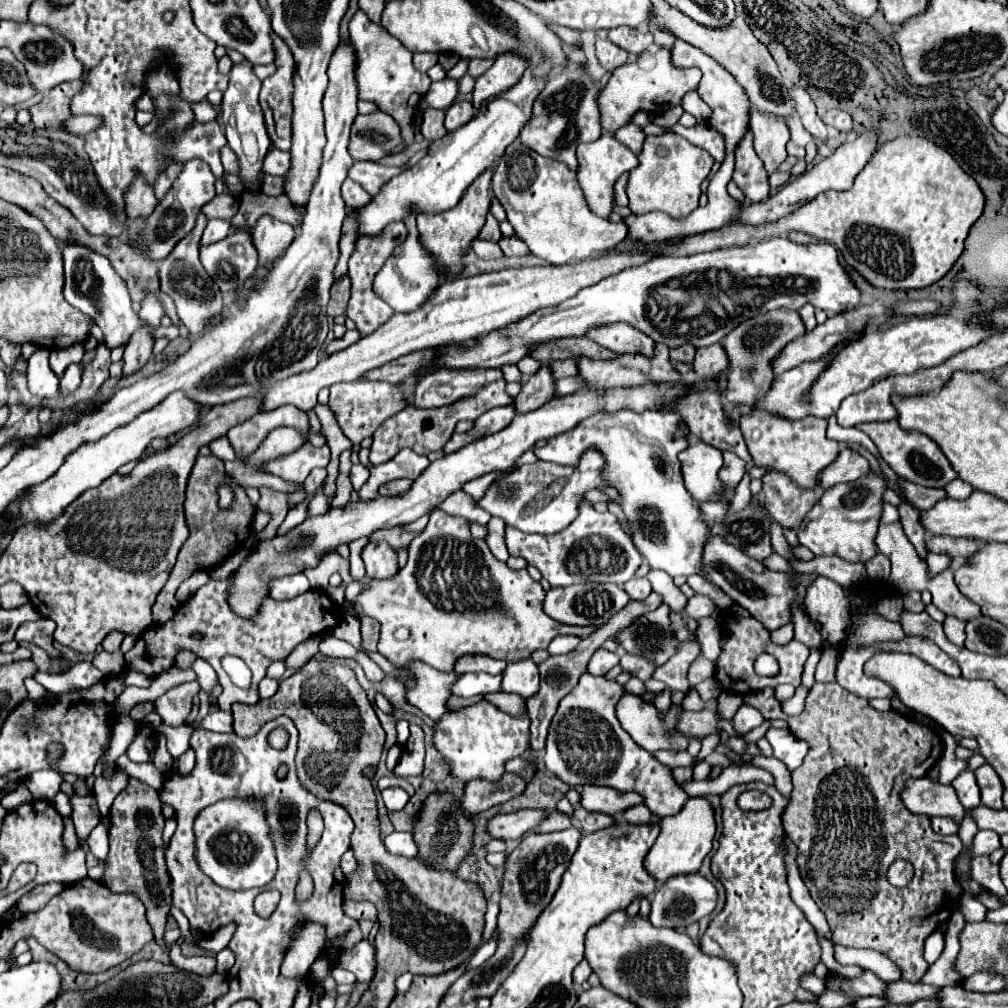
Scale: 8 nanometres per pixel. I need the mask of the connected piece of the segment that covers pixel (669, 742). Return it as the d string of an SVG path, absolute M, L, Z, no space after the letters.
M624 695L616 707L616 715L622 723L622 727L628 731L628 735L646 751L656 753L656 751L686 751L688 747L688 737L682 735L676 725L680 719L680 713L684 711L682 705L670 705L670 709L660 715L660 711L656 709L654 703L646 703L642 697L638 695Z

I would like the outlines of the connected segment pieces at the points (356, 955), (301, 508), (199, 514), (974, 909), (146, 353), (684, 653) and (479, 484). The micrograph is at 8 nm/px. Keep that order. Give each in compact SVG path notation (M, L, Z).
M364 939L354 949L342 951L336 959L336 967L352 971L356 975L356 983L370 983L376 971L376 953L372 951L372 945Z
M306 495L306 499L304 499L302 503L298 503L298 507L292 507L292 509L288 511L288 515L286 515L284 523L282 523L282 525L280 525L280 529L278 529L278 535L286 533L288 529L292 529L294 525L298 525L298 523L302 523L302 521L306 519L306 505L308 505L312 499L314 499L312 495Z
M210 455L210 457L198 457L196 459L194 469L192 469L190 479L188 479L186 503L184 503L186 523L188 523L190 535L188 535L186 543L180 549L174 571L170 573L166 585L156 597L156 603L152 607L154 623L166 623L174 615L176 609L180 606L180 603L175 598L175 592L180 583L186 577L190 577L192 571L198 565L204 565L206 569L210 569L210 567L222 563L222 557L228 557L230 553L234 553L242 545L242 541L248 537L248 527L250 527L250 521L252 521L252 515L254 515L254 507L250 505L244 489L240 485L236 485L234 491L236 491L238 501L234 501L228 511L218 509L218 493L216 493L216 489L222 483L222 479L226 479L226 471L224 471L224 463L218 457Z
M966 895L966 897L962 899L960 911L964 913L966 921L970 921L970 923L974 923L974 921L980 923L980 921L986 919L986 907L984 907L980 901L976 901L972 895Z
M136 331L124 351L124 375L140 371L152 357L152 347L154 339L150 339L150 331Z
M684 641L678 645L678 651L654 671L654 679L660 679L666 683L666 687L678 689L678 691L688 691L690 683L686 679L690 663L700 655L700 645L694 641Z
M490 473L490 475L484 475L484 477L478 477L478 479L472 479L472 481L468 481L468 483L464 483L464 487L462 487L462 491L466 491L470 497L474 497L474 499L478 499L480 495L484 495L484 491L486 491L486 487L490 485L490 481L496 477L496 473Z

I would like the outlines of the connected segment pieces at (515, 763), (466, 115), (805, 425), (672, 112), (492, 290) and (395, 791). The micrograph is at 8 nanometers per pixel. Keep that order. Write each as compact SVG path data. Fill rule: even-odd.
M517 757L512 760L509 760L505 764L505 770L507 772L516 773L516 775L520 775L520 777L522 777L527 784L532 780L533 776L537 771L536 767L531 766L522 757Z
M454 101L448 109L446 109L446 119L444 119L444 127L446 131L454 131L458 127L462 127L464 123L468 123L474 117L474 105L470 101Z
M758 411L752 413L750 417L742 417L740 429L746 439L754 465L766 465L778 469L804 489L814 489L814 483L818 483L818 471L830 465L840 451L840 443L826 437L826 419L818 419L818 417L788 421L770 415L766 411Z
M672 107L672 109L668 109L668 111L660 113L660 115L654 115L652 123L658 125L658 127L672 127L672 125L678 123L678 119L682 117L682 113L684 113L682 107Z
M618 249L618 251L610 251L604 257L586 259L582 263L572 263L572 265L502 269L496 273L444 281L428 295L428 299L418 311L394 315L388 323L384 323L374 333L362 337L358 343L322 359L312 371L298 373L290 379L274 383L268 389L262 389L260 391L264 399L262 411L276 409L286 403L292 403L302 411L312 411L316 405L316 395L322 387L332 387L338 381L356 381L362 373L382 367L402 355L410 355L410 351L430 349L448 343L462 343L478 335L484 335L488 331L494 331L498 327L506 327L538 309L556 307L558 303L574 297L580 289L590 287L608 275L616 275L626 267L642 265L646 261L648 257L638 251L628 253L624 249Z
M389 787L381 791L382 799L388 811L403 809L409 801L408 794L400 788Z

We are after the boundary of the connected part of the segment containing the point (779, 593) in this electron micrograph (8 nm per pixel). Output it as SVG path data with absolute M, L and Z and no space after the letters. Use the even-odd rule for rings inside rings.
M708 533L706 547L702 553L702 571L720 589L724 589L738 605L748 609L752 613L752 617L762 621L764 627L770 631L774 631L790 621L790 603L794 599L802 601L804 593L806 593L806 585L814 579L814 575L800 575L800 585L796 589L790 585L786 575L768 571L762 563L758 563L756 559L750 559L738 547L734 547L732 543L726 543L726 539L722 539L720 535L712 535L712 533Z

